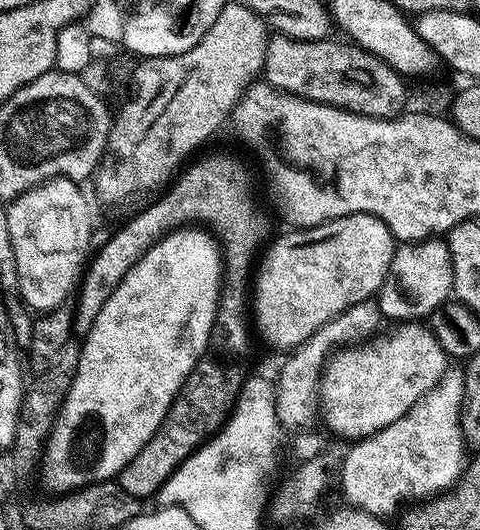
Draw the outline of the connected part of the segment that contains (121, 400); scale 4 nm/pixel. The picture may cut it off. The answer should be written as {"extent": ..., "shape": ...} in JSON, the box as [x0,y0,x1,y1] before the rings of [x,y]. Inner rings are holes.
{"extent":[43,227,223,491],"shape":[[[203,227],[172,229],[156,245],[149,247],[149,251],[143,253],[142,259],[124,277],[119,278],[117,287],[109,295],[109,299],[105,299],[105,303],[101,307],[101,315],[97,315],[93,327],[82,338],[75,378],[71,381],[69,395],[65,395],[63,406],[59,408],[59,414],[55,417],[55,426],[51,429],[51,435],[47,438],[45,444],[43,457],[45,477],[53,488],[75,489],[77,491],[85,485],[110,482],[112,479],[118,478],[120,471],[149,443],[149,439],[153,438],[157,427],[161,427],[161,423],[165,419],[173,399],[181,391],[185,379],[193,372],[196,363],[204,360],[206,353],[203,352],[208,352],[213,323],[217,315],[217,307],[219,306],[219,292],[222,290],[223,251],[220,242]]]}

